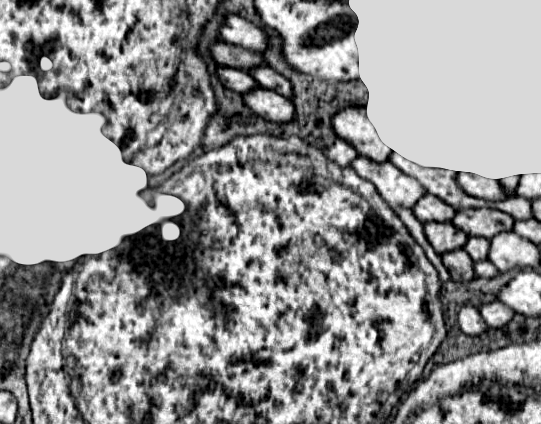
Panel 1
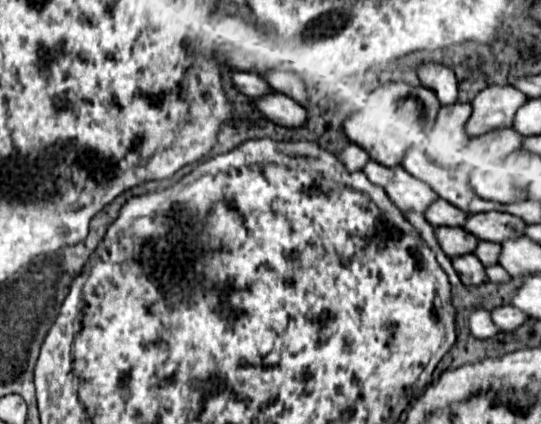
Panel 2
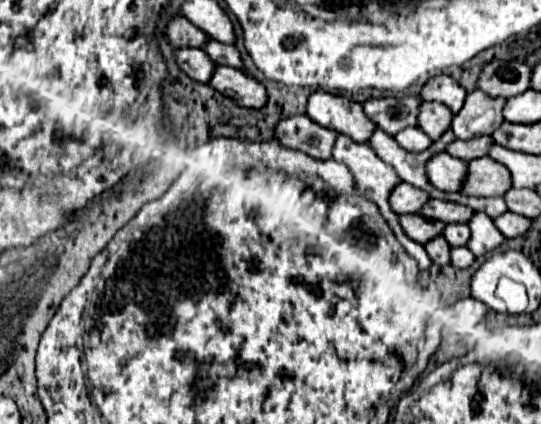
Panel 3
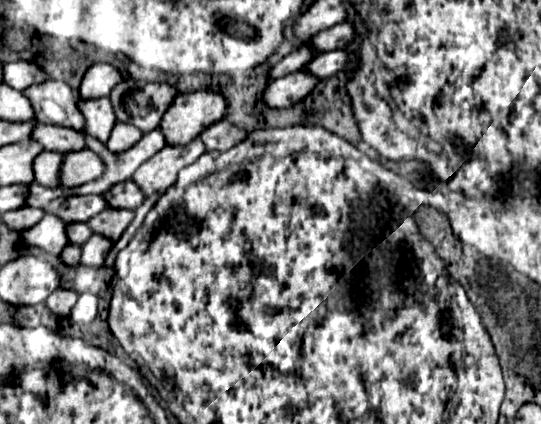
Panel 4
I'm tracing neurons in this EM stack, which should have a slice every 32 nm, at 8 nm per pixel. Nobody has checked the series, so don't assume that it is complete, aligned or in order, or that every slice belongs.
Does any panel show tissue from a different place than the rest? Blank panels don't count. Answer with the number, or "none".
none

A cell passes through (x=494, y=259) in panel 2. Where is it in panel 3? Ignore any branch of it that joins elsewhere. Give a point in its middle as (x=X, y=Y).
(x=457, y=235)

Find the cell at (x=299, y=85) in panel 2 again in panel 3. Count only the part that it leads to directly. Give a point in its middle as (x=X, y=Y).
(x=222, y=55)

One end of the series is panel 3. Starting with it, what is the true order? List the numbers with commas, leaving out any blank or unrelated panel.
3, 4, 1, 2

